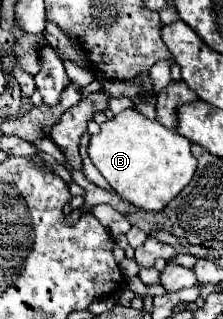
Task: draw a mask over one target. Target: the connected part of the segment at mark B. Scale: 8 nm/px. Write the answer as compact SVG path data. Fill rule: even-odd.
M123 110L113 120L103 122L101 132L91 136L87 154L121 198L147 212L161 212L191 182L197 168L189 138L163 128L137 110Z

